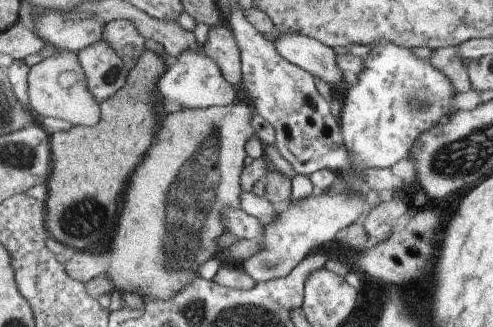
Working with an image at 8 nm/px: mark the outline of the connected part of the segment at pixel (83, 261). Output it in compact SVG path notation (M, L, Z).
M240 102L208 109L173 109L171 115L163 121L161 129L156 129L155 143L133 173L110 249L105 253L75 251L71 260L62 264L67 273L76 281L87 284L102 277L110 281L122 296L139 293L143 300L145 297L165 301L173 299L183 287L193 283L203 262L215 258L220 250L217 239L229 232L225 211L229 207L241 208L241 195L244 193L241 175L247 159L245 145L255 135L251 127L251 119L255 114L253 104Z

